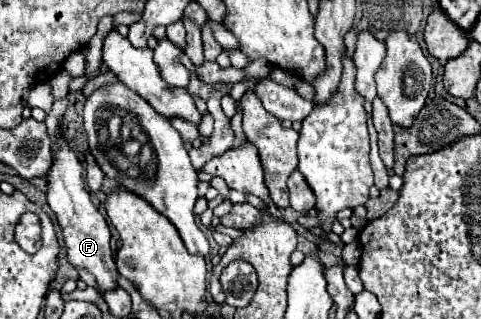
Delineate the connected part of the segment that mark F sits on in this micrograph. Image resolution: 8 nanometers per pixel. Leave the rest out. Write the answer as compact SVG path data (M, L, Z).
M64 137L60 139L60 149L54 155L54 165L46 175L46 179L48 179L48 193L46 193L48 205L62 227L68 263L76 269L86 269L96 279L96 287L100 293L114 291L118 287L120 273L116 269L112 249L110 249L110 227L104 215L90 201L90 193L82 179L82 165L76 159L74 151L66 145Z

